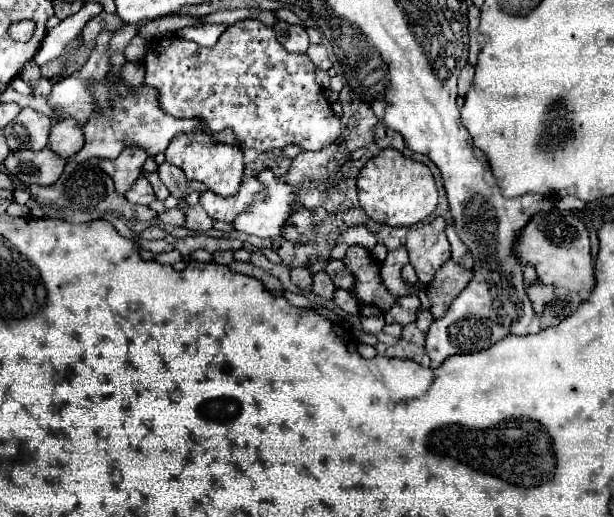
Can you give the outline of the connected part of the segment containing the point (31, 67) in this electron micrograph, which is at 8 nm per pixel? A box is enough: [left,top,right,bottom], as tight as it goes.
[20,61,42,87]

